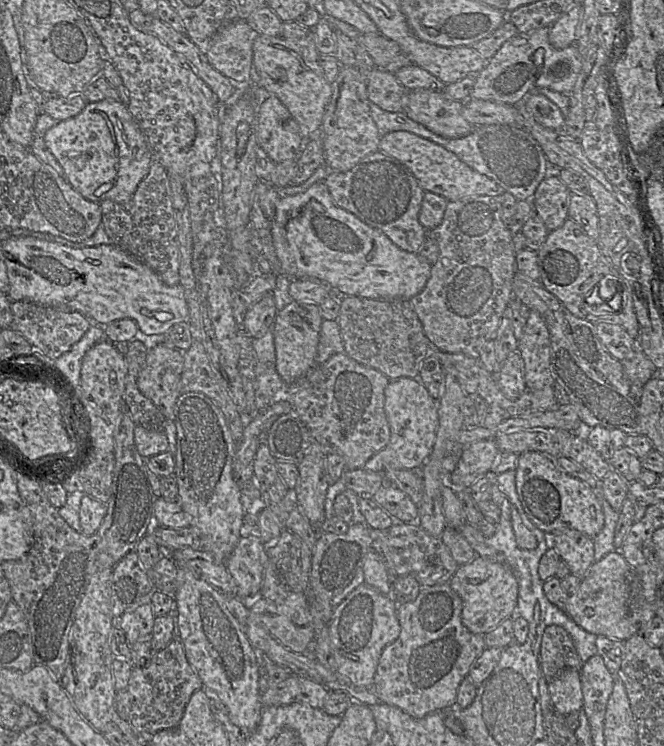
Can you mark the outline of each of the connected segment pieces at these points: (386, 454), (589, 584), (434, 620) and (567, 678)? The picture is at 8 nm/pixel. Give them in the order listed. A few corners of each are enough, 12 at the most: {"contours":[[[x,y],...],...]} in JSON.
{"contours":[[[418,378],[390,380],[388,445],[364,469],[419,470],[438,400]],[[619,550],[595,561],[566,613],[584,630],[641,634],[629,609],[632,567]],[[449,583],[398,603],[371,684],[417,719],[456,706],[487,648]],[[567,668],[549,685],[561,715],[583,708],[580,669]]]}

